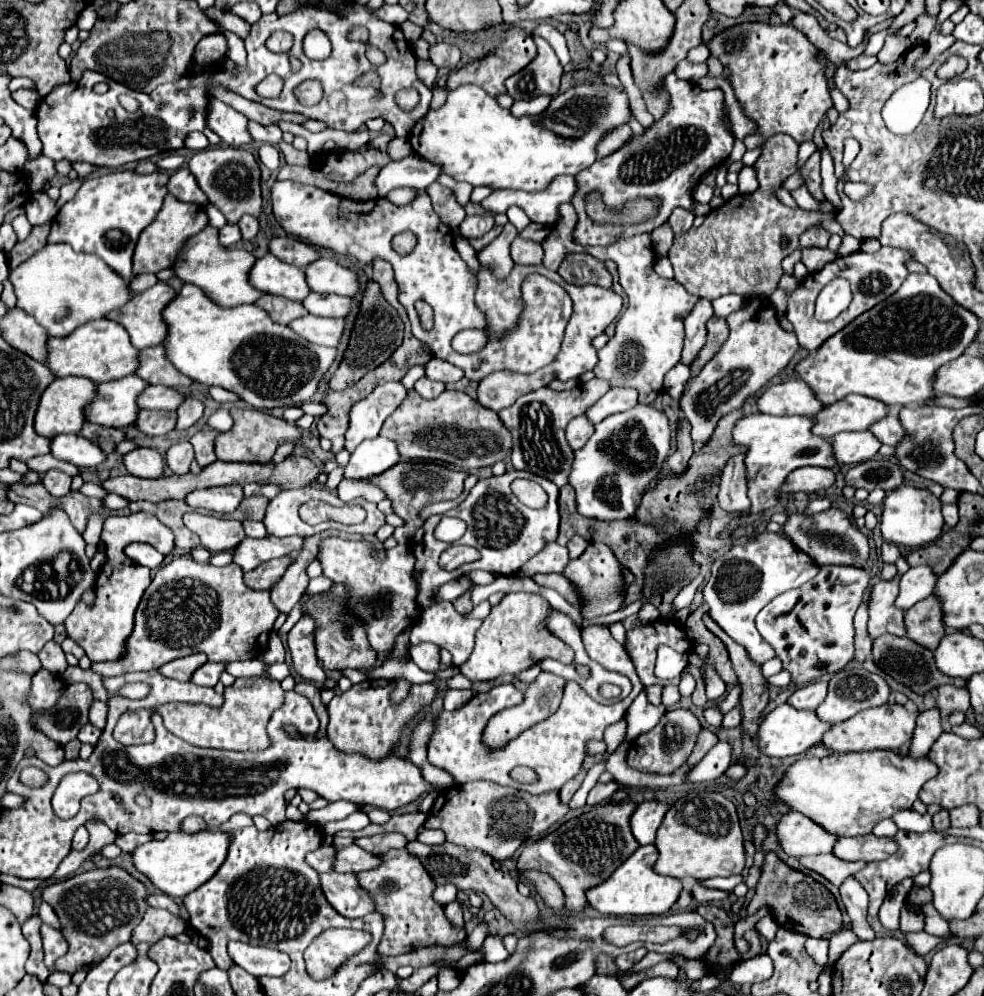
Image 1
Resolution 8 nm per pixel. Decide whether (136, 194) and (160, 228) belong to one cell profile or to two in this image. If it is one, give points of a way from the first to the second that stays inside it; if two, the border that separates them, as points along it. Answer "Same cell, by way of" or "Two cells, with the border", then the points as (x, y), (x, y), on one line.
Two cells, with the border (133, 257), (136, 240), (138, 240), (143, 229), (146, 229), (147, 225), (150, 225), (155, 220), (155, 217), (158, 217), (164, 198), (168, 194)

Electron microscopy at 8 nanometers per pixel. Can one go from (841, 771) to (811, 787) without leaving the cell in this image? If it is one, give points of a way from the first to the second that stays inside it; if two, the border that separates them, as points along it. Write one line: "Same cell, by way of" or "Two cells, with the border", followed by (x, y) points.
Same cell, by way of (826, 783)

